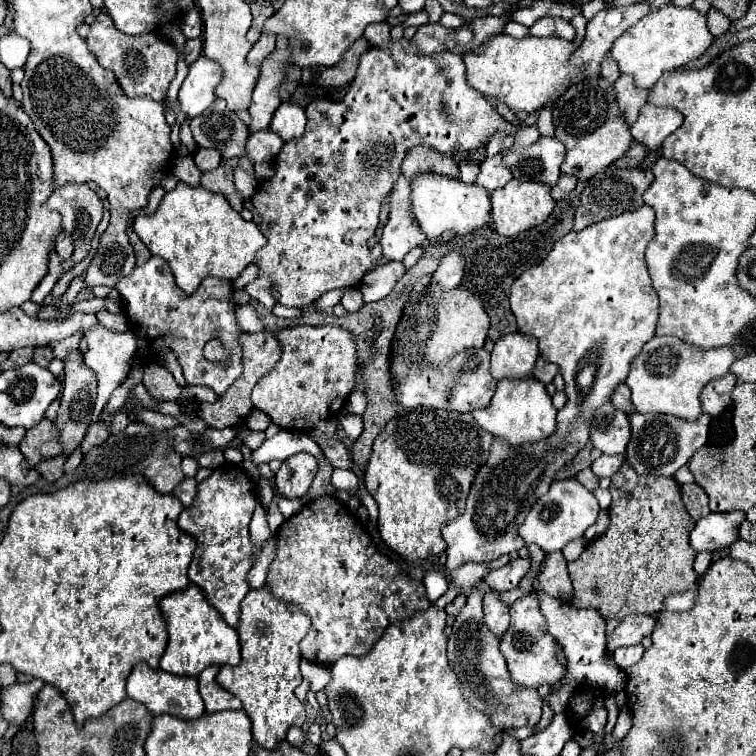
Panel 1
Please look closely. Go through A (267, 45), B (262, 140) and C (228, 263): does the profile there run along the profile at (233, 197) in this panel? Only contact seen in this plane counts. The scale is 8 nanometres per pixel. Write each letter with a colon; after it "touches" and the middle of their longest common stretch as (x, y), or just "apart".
A: apart
B: apart
C: touches (220, 194)

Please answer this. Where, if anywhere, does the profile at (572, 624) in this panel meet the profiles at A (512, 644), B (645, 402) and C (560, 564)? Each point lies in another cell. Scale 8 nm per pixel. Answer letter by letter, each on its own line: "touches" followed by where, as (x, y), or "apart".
A: touches (544, 615)
B: apart
C: touches (547, 593)

